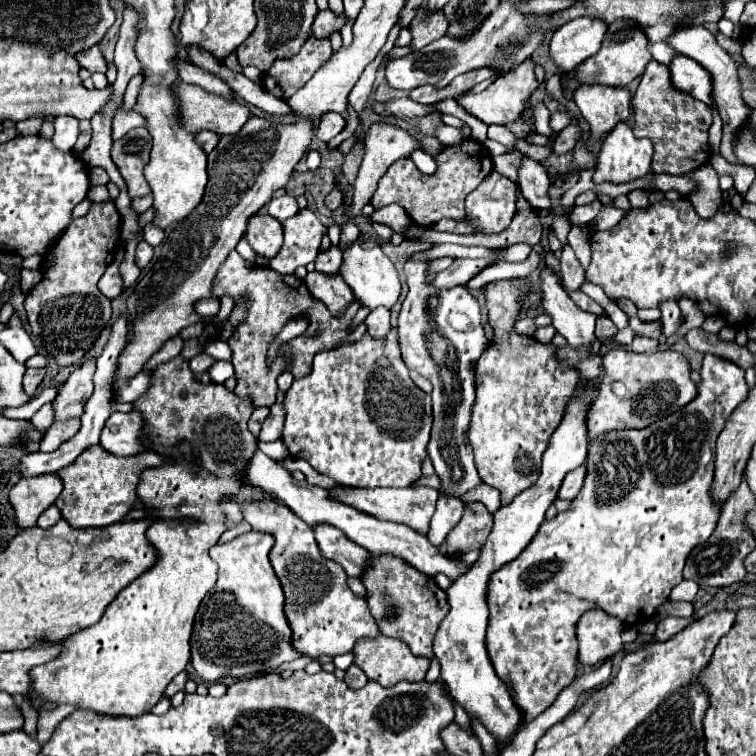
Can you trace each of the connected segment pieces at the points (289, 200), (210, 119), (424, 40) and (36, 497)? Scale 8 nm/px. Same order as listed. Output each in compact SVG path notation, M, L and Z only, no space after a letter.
M282 195L278 199L272 199L268 205L266 205L266 211L276 217L278 221L286 221L288 217L292 217L296 211L298 211L298 203L296 203L296 197L292 195Z
M180 83L176 91L180 91L180 115L184 115L184 127L188 127L192 133L202 129L218 135L236 133L252 115L240 101L226 101L198 85Z
M422 5L422 9L416 15L416 19L408 27L412 31L412 37L414 37L410 47L412 49L422 49L424 45L440 39L446 33L446 27L448 27L448 23L446 23L442 11L432 15L430 19L424 19L424 5Z
M56 473L20 479L10 491L10 503L16 509L18 527L36 525L38 515L48 509L62 491L62 479Z

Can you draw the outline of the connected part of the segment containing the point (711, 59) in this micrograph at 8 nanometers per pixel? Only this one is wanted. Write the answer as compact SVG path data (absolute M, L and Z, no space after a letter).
M674 25L674 31L668 35L668 41L666 41L670 47L674 47L678 53L698 61L712 77L712 101L724 121L724 137L722 137L722 143L720 143L720 155L730 161L730 163L738 163L734 159L734 153L732 153L732 137L734 133L738 131L738 127L748 119L750 115L750 109L744 105L742 97L740 97L740 81L738 81L738 71L734 69L734 61L732 57L716 43L714 35L702 27L702 25Z

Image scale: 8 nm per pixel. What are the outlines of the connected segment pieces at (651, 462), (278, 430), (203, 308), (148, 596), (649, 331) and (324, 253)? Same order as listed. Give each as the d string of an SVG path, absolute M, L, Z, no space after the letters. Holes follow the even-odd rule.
M706 353L704 361L702 361L702 369L700 369L700 383L698 383L698 397L694 401L690 401L686 407L682 407L680 411L668 415L666 419L660 419L656 423L652 423L646 429L624 429L624 431L612 431L608 435L602 435L600 439L590 443L590 451L588 451L588 475L584 481L582 491L578 493L576 499L572 499L572 505L568 511L558 513L554 519L546 519L538 533L534 535L532 543L522 551L520 557L516 557L512 563L506 563L504 567L500 567L496 573L492 573L490 577L490 585L488 585L488 607L490 607L490 625L488 625L488 635L486 635L486 647L488 647L488 655L490 661L496 669L496 673L500 675L502 681L508 683L508 689L512 691L512 699L514 703L522 709L524 713L524 723L532 721L534 717L538 717L542 711L546 711L558 697L558 693L570 685L574 681L574 673L576 673L576 655L578 655L578 643L576 643L576 621L580 619L580 615L592 607L602 607L606 613L618 617L622 623L626 625L636 625L640 621L652 619L656 609L668 599L672 587L676 587L684 577L682 577L682 569L686 563L686 557L690 555L690 551L698 545L704 543L712 531L716 529L718 517L720 517L720 507L716 503L716 499L712 499L710 487L712 487L712 479L714 479L714 447L712 447L712 469L710 469L710 445L716 443L716 437L720 435L720 431L724 429L726 419L732 415L732 411L748 397L748 383L744 379L744 371L734 365L732 361L720 359L716 355Z
M272 405L270 415L264 421L258 439L268 441L268 439L280 439L282 437L282 423L284 423L284 409L282 405Z
M200 299L196 303L196 313L204 319L214 317L218 313L218 309L220 309L220 301L216 301L216 299Z
M174 357L168 363L154 369L152 389L136 401L136 409L142 413L146 421L154 451L170 455L174 459L174 463L152 467L142 473L140 485L138 485L138 497L144 503L144 507L158 509L156 517L164 521L170 521L170 519L178 521L188 517L192 519L190 521L192 525L152 525L148 529L148 539L160 555L158 563L150 571L140 575L136 581L132 581L126 589L122 589L118 597L108 605L108 609L104 611L102 619L96 625L56 643L60 647L60 655L54 661L38 665L34 667L34 671L30 671L32 683L26 697L34 701L36 711L42 711L46 701L54 701L56 707L74 705L76 709L90 709L112 717L140 717L150 713L152 707L164 697L168 683L180 671L184 671L190 659L188 639L192 633L194 615L204 595L216 583L218 567L210 559L208 549L226 531L226 525L224 525L226 517L216 507L216 503L226 495L236 495L238 499L252 499L252 501L268 499L262 491L242 485L240 481L240 471L244 469L252 453L258 449L256 437L246 429L246 421L254 411L248 399L236 397L224 385L216 385L216 383L202 385L200 381L194 379L194 373L190 371L188 363L182 357ZM178 439L188 439L192 443L194 453L198 455L198 461L202 465L198 473L190 471L190 467L178 467L178 457L174 457L174 453L170 451Z
M629 317L629 325L632 327L632 331L636 331L638 335L644 335L644 337L650 337L650 339L660 339L662 335L662 321L640 321L640 317Z
M330 245L328 249L320 249L316 257L316 271L320 273L338 273L340 263L342 263L342 251L338 245Z

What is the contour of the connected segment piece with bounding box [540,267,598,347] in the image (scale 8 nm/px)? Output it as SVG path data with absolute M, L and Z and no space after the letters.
M544 267L540 273L540 295L544 313L552 317L552 327L566 337L572 347L582 347L596 339L594 323L598 315L582 311L562 289L554 269Z

